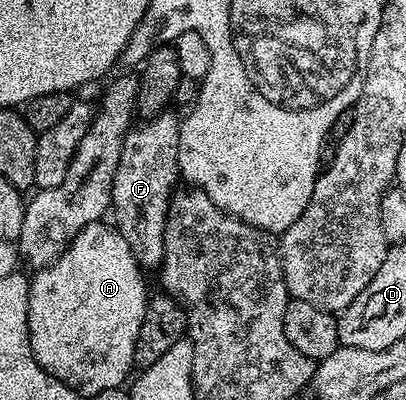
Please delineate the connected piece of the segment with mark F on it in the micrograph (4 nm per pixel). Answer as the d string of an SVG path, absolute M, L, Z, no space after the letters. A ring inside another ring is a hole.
M170 111L141 120L129 129L122 143L118 171L114 171L110 213L116 216L115 228L120 230L126 243L130 243L130 251L134 251L136 260L145 270L155 270L164 263L164 228L168 218L168 204L181 180L179 142L179 118L170 114Z

